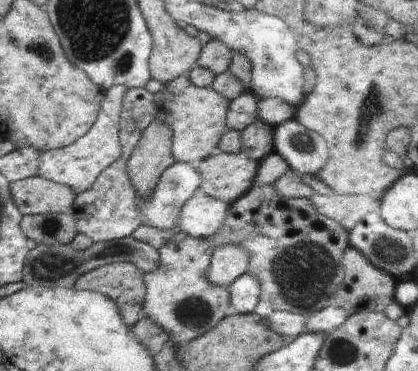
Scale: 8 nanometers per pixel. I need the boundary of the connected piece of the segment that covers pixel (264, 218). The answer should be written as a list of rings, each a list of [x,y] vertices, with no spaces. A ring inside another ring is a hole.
[[[273,184],[253,187],[241,198],[229,203],[229,212],[225,216],[223,228],[205,238],[213,244],[213,248],[221,248],[225,244],[243,246],[249,254],[247,274],[259,280],[259,300],[267,302],[275,311],[286,311],[309,317],[331,306],[333,292],[343,282],[343,266],[341,262],[345,250],[349,248],[348,231],[319,214],[317,208],[305,198],[285,198],[275,194]]]

